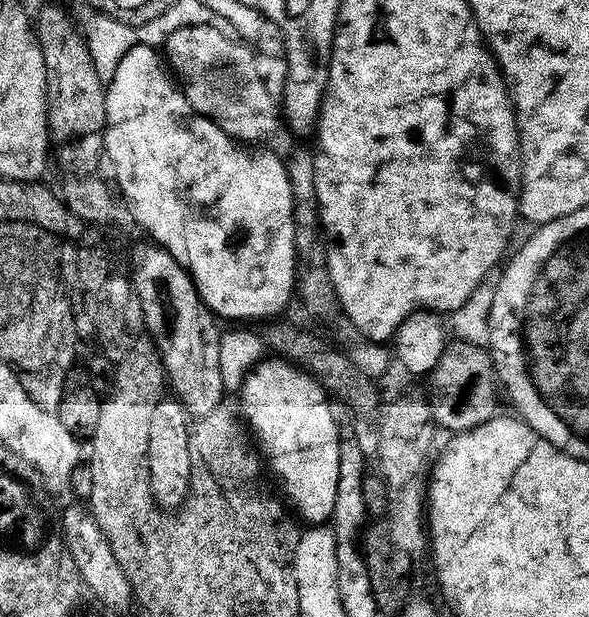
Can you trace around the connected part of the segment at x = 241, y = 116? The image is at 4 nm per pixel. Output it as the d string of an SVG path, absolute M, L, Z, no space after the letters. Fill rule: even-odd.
M207 25L174 28L164 46L165 60L188 103L192 103L195 111L212 123L216 123L216 127L220 127L239 143L266 143L278 129L278 117L280 121L279 102L268 93L264 79L260 79L257 75L255 56L255 50L249 44L227 39L224 35L220 35L220 31Z

